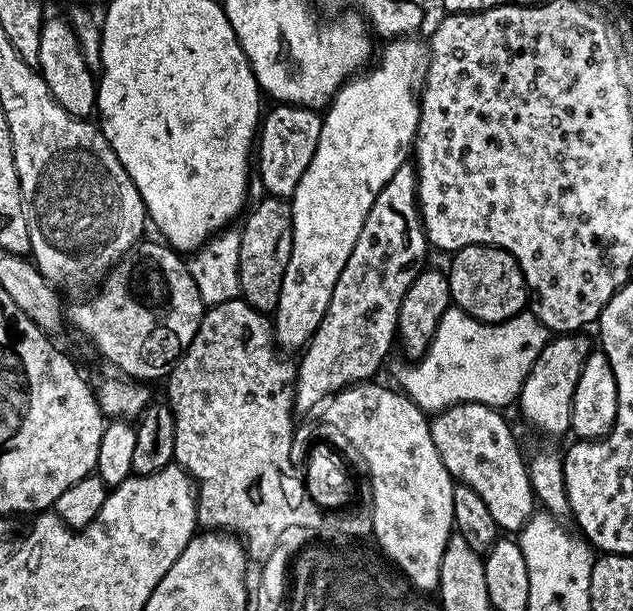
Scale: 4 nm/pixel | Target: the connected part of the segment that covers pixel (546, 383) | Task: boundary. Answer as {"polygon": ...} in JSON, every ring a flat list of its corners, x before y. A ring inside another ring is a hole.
{"polygon":[[565,332,560,336,550,337,523,384,519,395,521,414,541,434,557,438,560,434,570,433,569,421,575,384,579,380,585,358,591,353,591,346,583,335,581,332]]}

